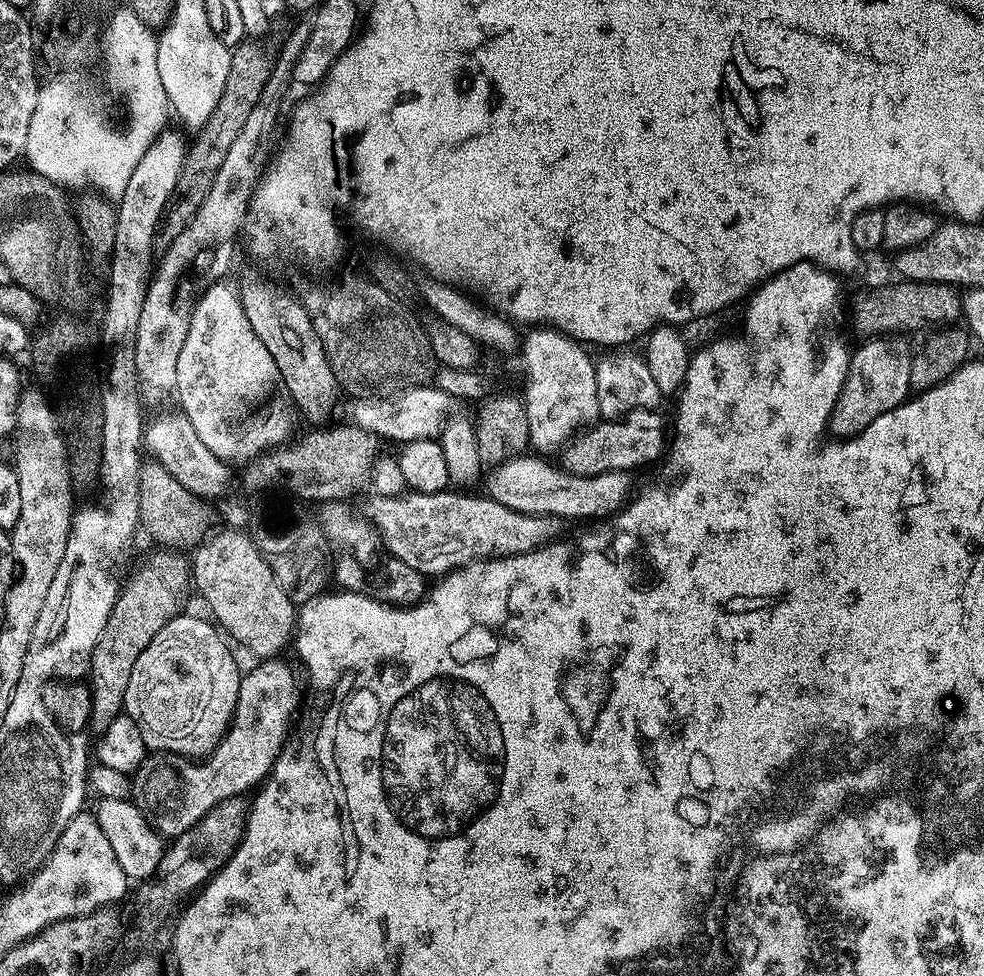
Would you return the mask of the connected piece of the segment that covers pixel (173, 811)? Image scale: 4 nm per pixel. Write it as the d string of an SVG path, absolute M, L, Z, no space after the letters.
M264 658L257 668L252 668L240 677L238 702L232 715L232 725L228 733L220 739L220 745L204 759L179 756L173 752L157 752L145 755L144 761L136 767L131 777L131 795L140 801L151 816L157 831L170 838L180 836L209 812L218 802L239 797L247 788L261 781L271 772L276 757L289 739L288 727L292 724L292 715L300 704L300 688L296 685L296 676L284 658Z

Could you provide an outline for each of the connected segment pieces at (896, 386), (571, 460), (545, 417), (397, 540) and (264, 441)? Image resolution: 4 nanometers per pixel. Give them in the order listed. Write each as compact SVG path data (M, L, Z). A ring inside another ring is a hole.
M872 338L860 349L851 353L848 362L848 377L841 386L836 398L836 405L832 408L830 421L831 431L837 432L837 437L851 438L857 432L866 430L874 418L882 418L882 414L893 412L899 404L909 399L910 386L909 357L899 356L888 349L887 339Z
M639 408L619 420L601 419L587 430L581 431L563 449L563 467L569 472L593 476L598 472L610 470L633 470L643 464L652 464L660 455L665 455L663 411L655 408Z
M547 326L529 332L532 333L522 340L522 353L528 363L528 389L522 392L526 422L530 426L528 442L537 453L559 453L577 433L601 419L596 364L588 357L589 349L571 336Z
M411 490L405 491L401 496L386 497L384 499L377 499L376 504L376 524L380 528L380 534L384 538L385 544L388 546L391 559L410 566L414 570L418 570L426 578L439 578L447 573L452 572L456 568L460 568L463 564L473 564L475 560L491 560L497 556L517 556L523 552L532 552L536 548L542 548L545 544L550 544L554 540L561 539L560 532L566 524L563 516L548 516L546 513L530 513L519 512L510 506L504 506L502 502L492 499L487 494L481 496L472 496L476 494L465 494L460 490L445 490L442 492L435 492L434 494L422 494L421 492L413 492Z
M224 282L212 284L196 301L186 343L182 345L182 354L178 354L174 393L180 399L179 411L219 460L251 462L293 439L294 405L288 399L288 391L282 382L282 374L278 374L278 366L274 366L274 358L270 358L270 350L266 350L258 334L254 334L254 326L250 326L250 318L246 318L242 310L237 289L226 285Z

